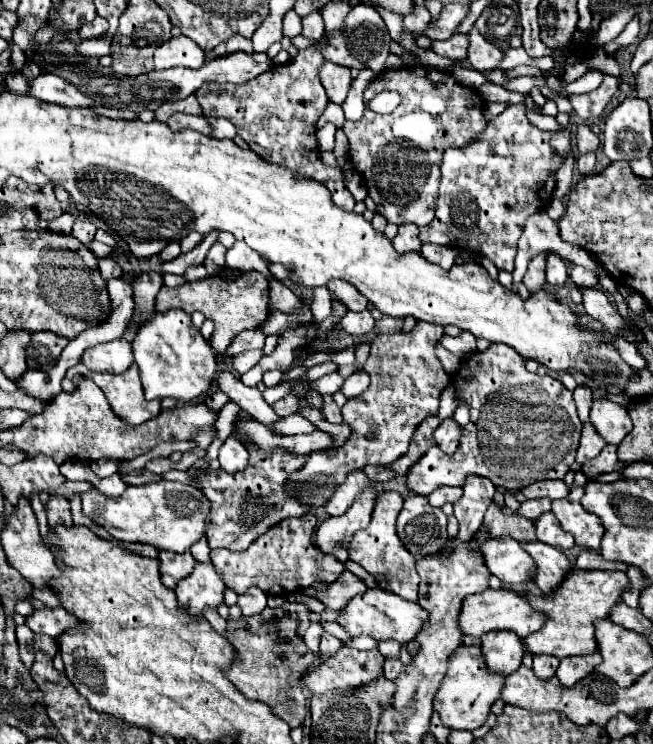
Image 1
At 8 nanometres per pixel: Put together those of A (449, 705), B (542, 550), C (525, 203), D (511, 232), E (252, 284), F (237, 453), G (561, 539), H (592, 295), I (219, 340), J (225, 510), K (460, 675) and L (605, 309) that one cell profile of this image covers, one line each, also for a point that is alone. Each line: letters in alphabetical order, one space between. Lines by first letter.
A K
B
C D
E I
F
G
H L
J

